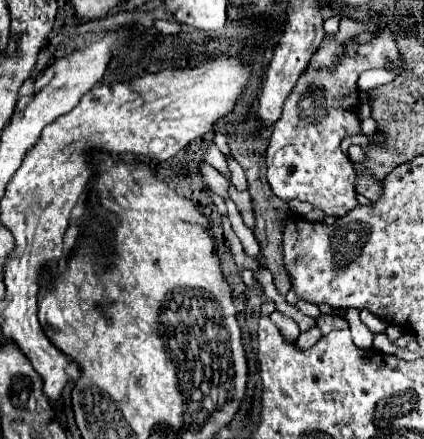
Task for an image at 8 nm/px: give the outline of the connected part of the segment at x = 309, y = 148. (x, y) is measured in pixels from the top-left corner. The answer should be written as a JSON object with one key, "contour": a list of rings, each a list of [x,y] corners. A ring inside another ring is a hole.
{"contour":[[[387,28],[381,30],[381,34],[375,40],[371,40],[369,44],[363,44],[363,48],[359,48],[363,60],[353,58],[355,48],[359,48],[359,44],[353,38],[347,40],[345,48],[339,48],[333,42],[323,42],[319,46],[319,50],[313,54],[309,66],[305,68],[305,72],[299,76],[293,92],[289,94],[289,98],[283,104],[281,118],[273,126],[271,142],[269,142],[267,154],[265,154],[267,182],[271,184],[273,194],[277,194],[281,200],[285,200],[285,198],[305,200],[305,202],[321,208],[327,216],[345,216],[349,210],[359,206],[359,202],[355,198],[357,192],[355,192],[353,166],[351,166],[349,158],[339,150],[339,144],[345,136],[361,132],[359,118],[355,116],[355,108],[359,102],[357,78],[363,70],[371,70],[371,68],[383,68],[383,70],[397,70],[399,68],[399,50],[393,42],[391,30],[387,30]]]}

